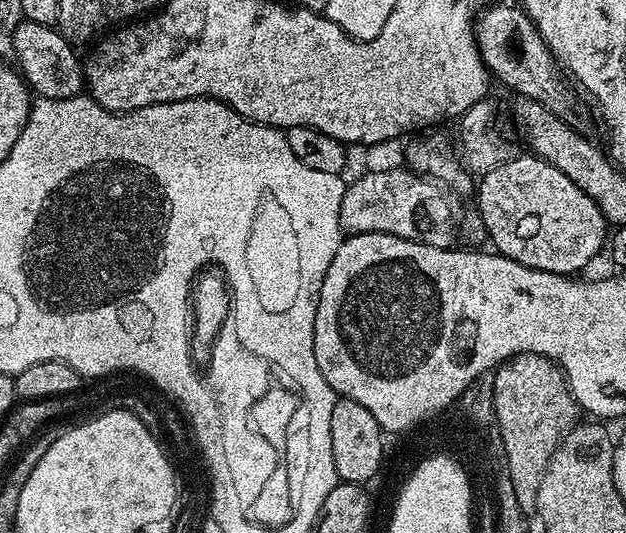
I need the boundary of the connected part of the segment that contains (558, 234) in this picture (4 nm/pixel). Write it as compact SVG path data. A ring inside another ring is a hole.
M513 158L498 161L497 165L480 179L475 190L477 198L476 213L481 215L488 241L493 241L492 249L504 258L515 260L532 270L542 270L552 274L566 276L576 275L597 253L602 253L607 242L607 223L603 212L583 192L583 188L575 188L559 168L542 158Z

